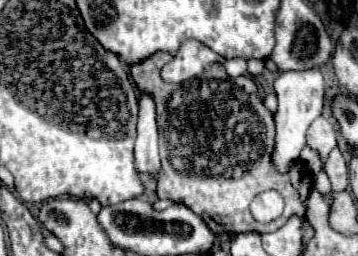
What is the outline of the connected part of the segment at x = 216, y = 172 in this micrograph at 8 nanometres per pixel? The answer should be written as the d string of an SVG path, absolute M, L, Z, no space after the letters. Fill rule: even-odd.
M154 53L134 65L130 65L130 75L138 87L140 93L152 95L156 103L156 123L160 133L160 157L162 157L162 171L158 175L158 187L156 193L160 199L170 199L174 203L182 203L188 209L192 209L196 215L204 219L204 223L210 227L214 235L222 233L270 233L276 231L290 219L290 215L302 215L306 209L306 197L312 187L312 177L308 169L302 163L296 163L288 173L276 173L274 165L270 163L272 147L274 147L274 119L272 113L266 111L262 99L258 97L258 87L250 75L242 75L238 79L226 77L224 65L214 65L210 71L206 71L200 79L172 85L164 83L160 79L160 69L172 59L172 55L166 53ZM274 189L278 191L284 201L284 213L276 221L268 225L260 225L250 215L250 203L252 197Z

